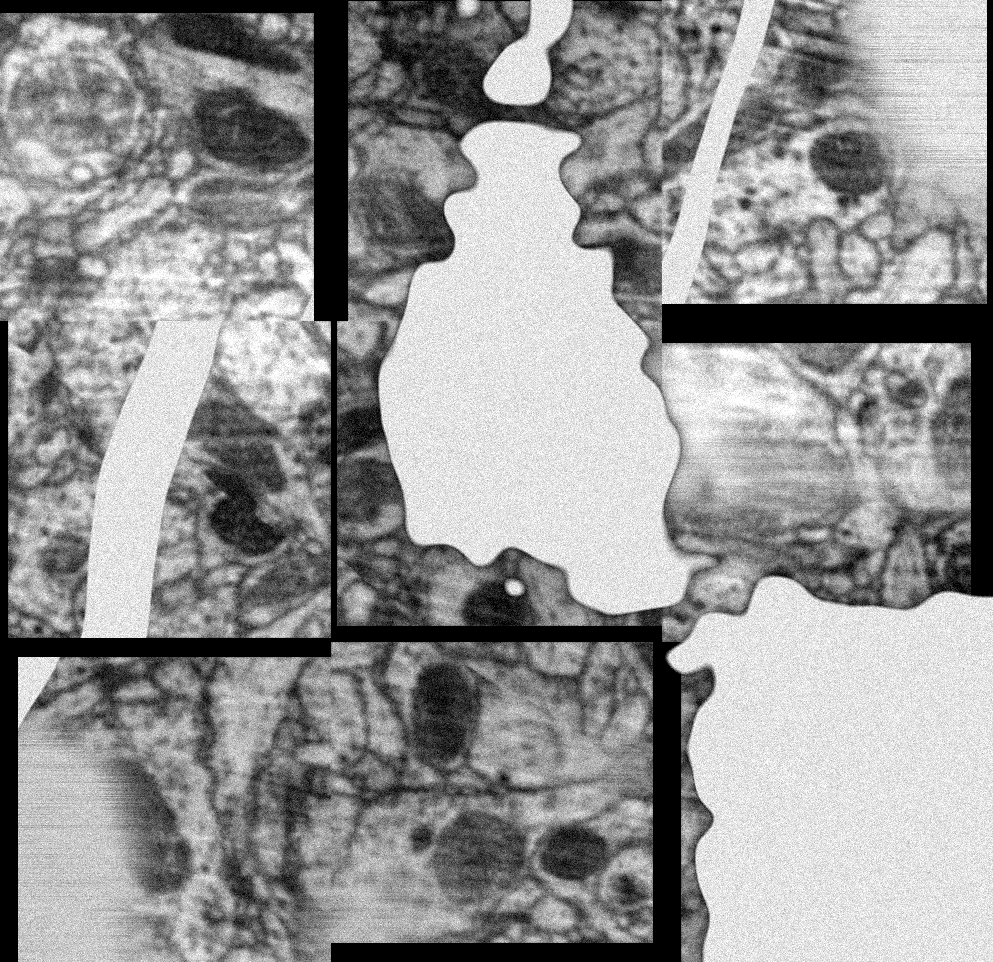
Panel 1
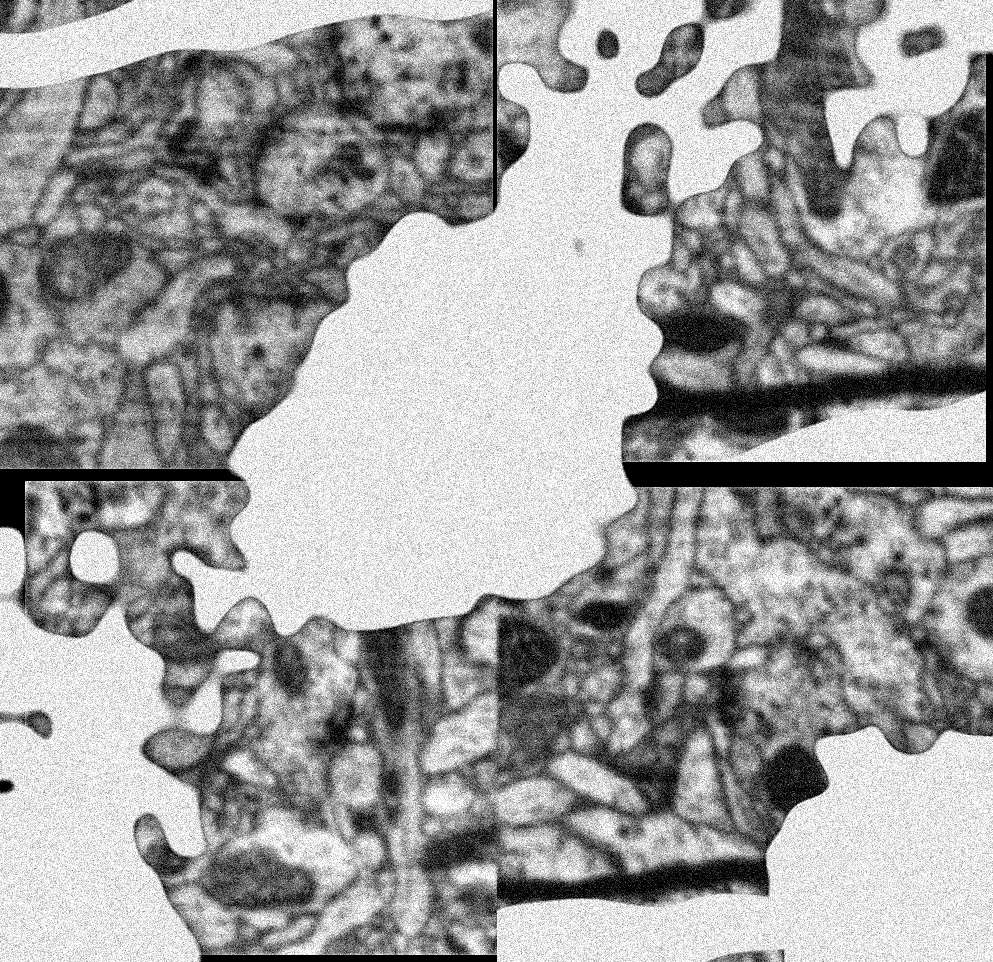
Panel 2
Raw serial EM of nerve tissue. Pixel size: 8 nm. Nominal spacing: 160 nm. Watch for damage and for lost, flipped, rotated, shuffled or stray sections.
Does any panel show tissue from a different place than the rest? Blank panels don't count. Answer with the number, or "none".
none

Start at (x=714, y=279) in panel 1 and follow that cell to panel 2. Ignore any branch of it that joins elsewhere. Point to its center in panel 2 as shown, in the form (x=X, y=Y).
(x=706, y=449)

